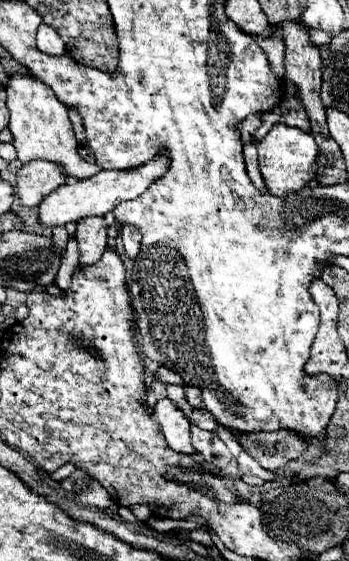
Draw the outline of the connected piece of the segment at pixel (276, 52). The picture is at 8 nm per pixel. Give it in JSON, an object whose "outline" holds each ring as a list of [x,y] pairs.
{"outline":[[[275,29],[275,33],[267,39],[263,37],[255,37],[253,39],[257,41],[257,45],[267,53],[267,59],[271,63],[271,71],[273,75],[277,75],[279,79],[285,79],[285,67],[283,67],[283,55],[285,55],[285,43],[283,43],[283,37],[281,37],[281,31]]]}

